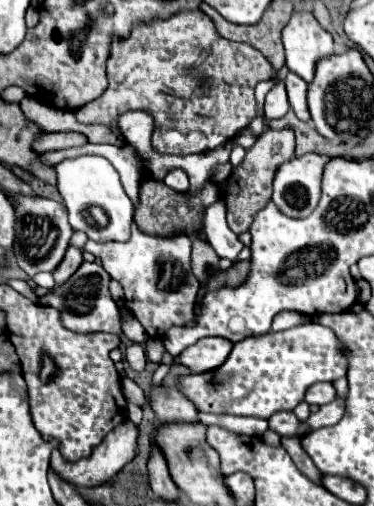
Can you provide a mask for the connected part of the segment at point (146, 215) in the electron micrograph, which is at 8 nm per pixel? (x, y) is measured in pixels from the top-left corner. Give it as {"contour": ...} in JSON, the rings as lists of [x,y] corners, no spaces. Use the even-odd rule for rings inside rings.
{"contour":[[[144,179],[140,183],[140,201],[134,207],[134,221],[144,233],[170,235],[184,231],[196,235],[202,229],[202,209],[206,209],[206,205],[212,205],[214,201],[218,201],[218,187],[212,181],[208,181],[206,187],[202,187],[202,191],[198,193],[178,193],[164,181]]]}

